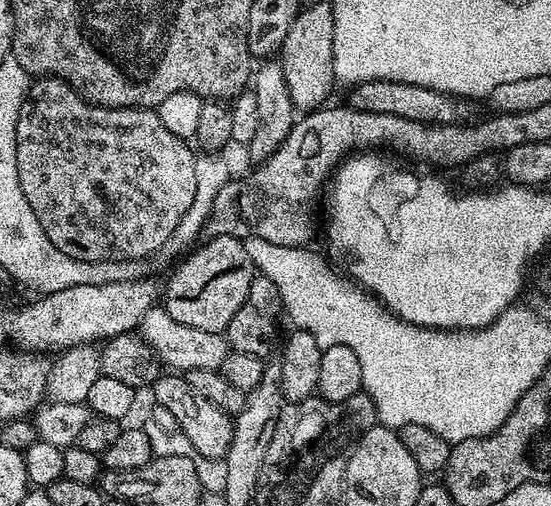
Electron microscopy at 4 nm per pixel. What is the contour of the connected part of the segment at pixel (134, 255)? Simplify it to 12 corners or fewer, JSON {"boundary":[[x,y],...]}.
{"boundary":[[57,77],[16,121],[20,189],[60,253],[145,259],[196,194],[157,110]]}

